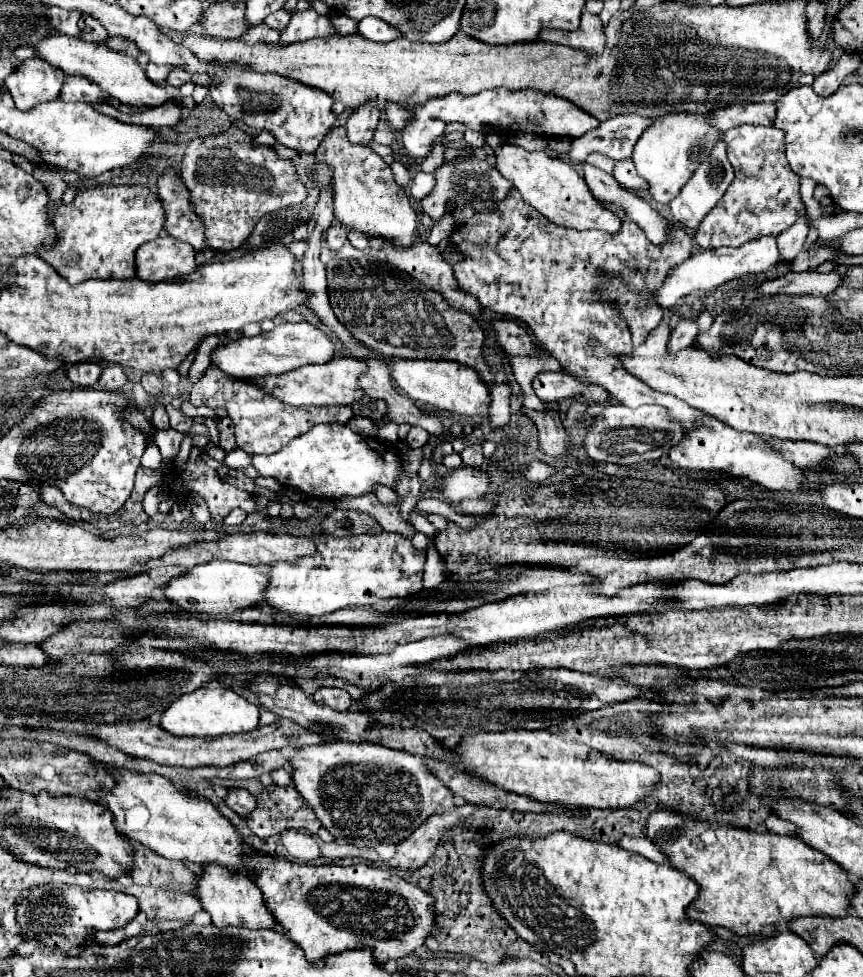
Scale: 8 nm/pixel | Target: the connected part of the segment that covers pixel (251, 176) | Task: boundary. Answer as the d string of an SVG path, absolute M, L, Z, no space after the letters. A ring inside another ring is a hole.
M231 128L225 134L209 136L209 138L195 138L187 144L183 164L181 164L181 180L189 190L193 212L205 224L205 244L211 250L229 252L241 246L261 216L267 212L297 206L307 198L307 186L299 180L297 170L291 160L279 158L269 146L253 146L249 134L239 128Z

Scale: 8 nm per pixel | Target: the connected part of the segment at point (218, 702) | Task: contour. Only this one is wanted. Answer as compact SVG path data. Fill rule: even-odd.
M211 684L211 686L201 686L191 694L179 696L163 714L161 726L175 736L225 736L225 734L243 734L251 732L259 726L259 708L257 704L251 704L237 692Z

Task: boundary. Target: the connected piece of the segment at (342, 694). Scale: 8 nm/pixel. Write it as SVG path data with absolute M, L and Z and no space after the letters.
M319 688L313 700L317 700L317 704L329 704L331 708L337 710L349 710L353 704L349 692L343 688Z

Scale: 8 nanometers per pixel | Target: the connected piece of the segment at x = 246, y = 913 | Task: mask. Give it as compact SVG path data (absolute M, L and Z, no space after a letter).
M209 864L209 868L203 868L203 876L197 880L199 890L199 902L203 910L211 914L211 920L217 928L227 926L245 926L251 930L257 928L275 928L277 920L267 910L263 902L261 890L255 886L255 882L243 874L233 874L227 868L221 868L219 864Z

